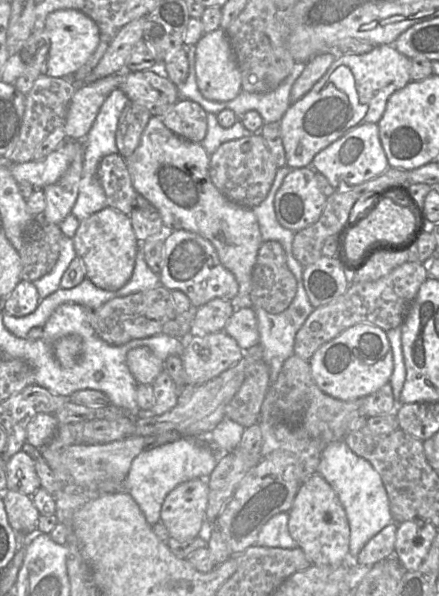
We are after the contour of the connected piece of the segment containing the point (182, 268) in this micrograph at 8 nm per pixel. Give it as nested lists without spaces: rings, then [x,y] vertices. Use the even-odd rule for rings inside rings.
[[[187,230],[164,233],[160,283],[169,290],[181,290],[190,299],[193,308],[200,307],[214,298],[237,301],[239,284],[234,274],[220,261],[213,244],[203,236]]]

